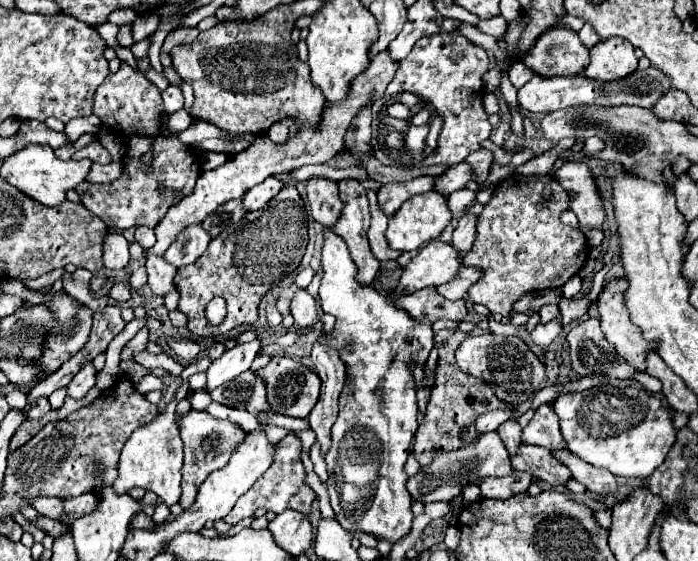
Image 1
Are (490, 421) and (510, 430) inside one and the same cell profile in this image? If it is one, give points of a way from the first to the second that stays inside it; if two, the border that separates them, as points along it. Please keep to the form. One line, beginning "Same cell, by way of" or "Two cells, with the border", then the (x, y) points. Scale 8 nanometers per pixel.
Two cells, with the border (496, 431), (497, 427), (499, 427), (501, 423), (504, 423), (505, 421), (508, 421), (512, 418), (516, 419)

